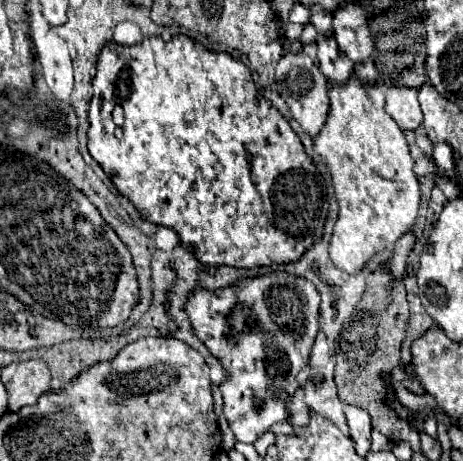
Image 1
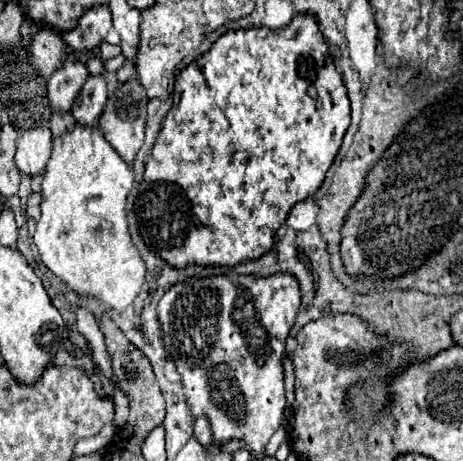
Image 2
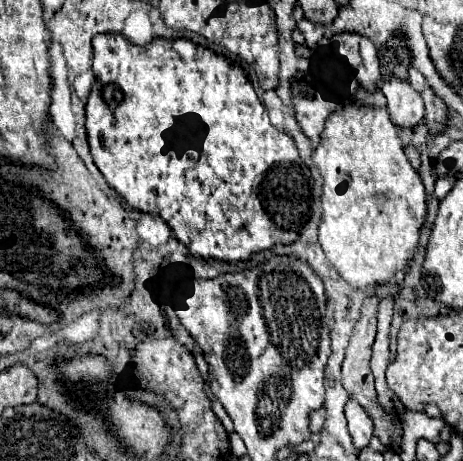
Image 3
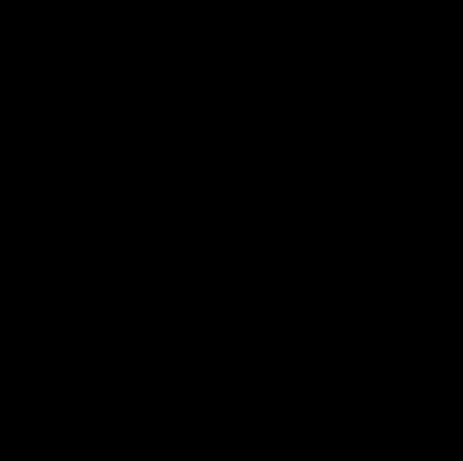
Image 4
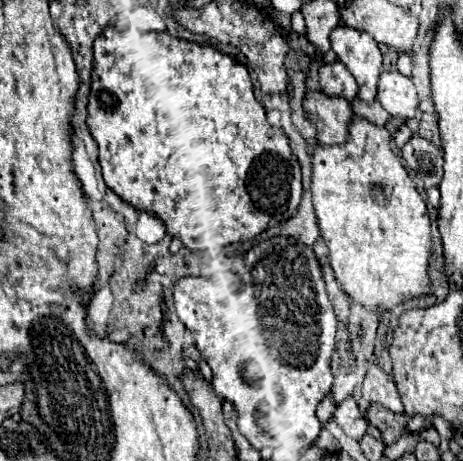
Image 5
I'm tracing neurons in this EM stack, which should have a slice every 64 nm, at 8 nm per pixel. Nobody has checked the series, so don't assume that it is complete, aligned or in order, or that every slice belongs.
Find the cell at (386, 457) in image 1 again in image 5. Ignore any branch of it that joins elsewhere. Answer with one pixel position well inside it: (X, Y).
(373, 448)

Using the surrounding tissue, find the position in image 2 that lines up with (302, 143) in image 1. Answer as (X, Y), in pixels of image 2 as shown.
(141, 163)

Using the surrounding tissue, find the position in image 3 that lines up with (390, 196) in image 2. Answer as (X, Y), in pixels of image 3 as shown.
(68, 236)

